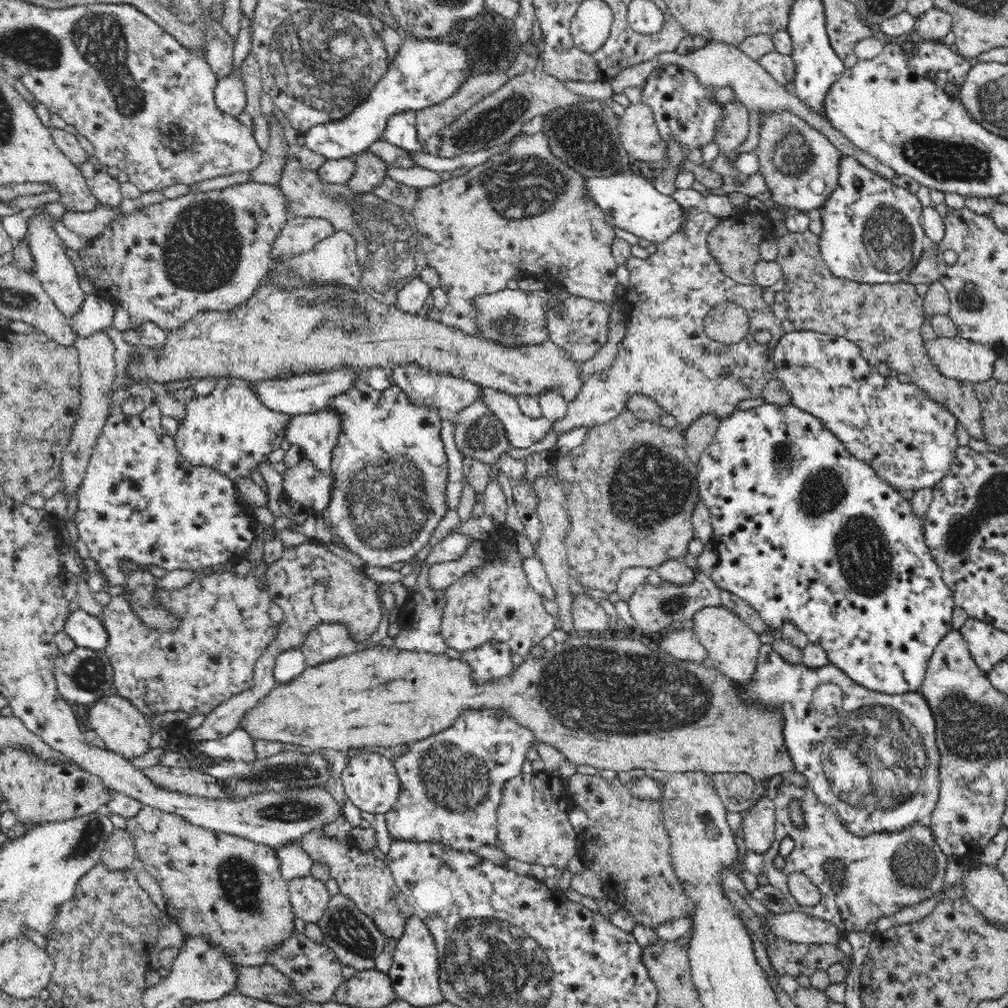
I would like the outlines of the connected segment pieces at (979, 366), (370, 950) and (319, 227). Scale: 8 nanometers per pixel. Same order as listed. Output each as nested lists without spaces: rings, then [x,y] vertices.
[[[959,337],[926,340],[926,353],[944,376],[973,383],[992,378],[994,364],[1003,355],[996,346]]]
[[[335,895],[330,898],[328,908],[317,924],[322,929],[324,943],[336,954],[342,966],[351,966],[357,971],[375,968],[375,958],[385,948],[387,937],[374,926],[370,917],[362,914],[360,909],[348,897]]]
[[[291,216],[273,242],[273,258],[308,253],[313,246],[332,236],[334,225],[326,218]]]

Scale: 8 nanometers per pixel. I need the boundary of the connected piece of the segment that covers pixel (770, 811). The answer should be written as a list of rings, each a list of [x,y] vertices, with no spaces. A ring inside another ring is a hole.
[[[763,794],[758,803],[742,816],[741,828],[746,849],[764,854],[775,840],[776,808],[773,800]]]

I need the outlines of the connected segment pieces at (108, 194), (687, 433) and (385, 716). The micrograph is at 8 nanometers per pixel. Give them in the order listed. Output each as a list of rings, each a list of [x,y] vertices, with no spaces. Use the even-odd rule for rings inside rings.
[[[88,156],[90,164],[97,167],[94,178],[88,183],[91,193],[99,200],[100,204],[116,208],[122,202],[120,193],[120,181],[117,177],[110,175],[107,167],[101,164],[99,157]]]
[[[706,412],[681,431],[685,440],[684,452],[694,464],[697,463],[706,447],[712,442],[720,421],[720,416],[716,416],[713,412]]]
[[[575,634],[569,636],[563,643],[556,643],[552,649],[548,649],[541,659],[526,658],[520,667],[511,674],[504,677],[502,681],[485,685],[474,685],[470,678],[470,665],[466,661],[452,659],[445,654],[416,652],[402,650],[393,646],[382,644],[367,649],[340,656],[330,662],[323,662],[312,667],[306,667],[296,678],[290,682],[280,682],[264,698],[257,702],[256,706],[246,710],[238,722],[238,727],[244,729],[254,740],[269,740],[283,744],[296,745],[298,748],[312,751],[324,750],[331,754],[337,752],[349,752],[353,749],[365,748],[367,746],[383,746],[384,748],[397,748],[398,746],[412,744],[416,740],[426,738],[432,734],[438,734],[452,726],[452,722],[464,712],[464,710],[476,708],[493,708],[494,710],[505,710],[516,722],[524,728],[531,730],[539,742],[552,744],[562,752],[564,760],[569,760],[578,766],[594,766],[600,770],[614,770],[614,772],[629,772],[634,768],[644,770],[663,770],[667,775],[673,773],[701,772],[710,775],[720,773],[744,773],[750,775],[755,781],[766,783],[774,776],[780,776],[783,772],[795,772],[795,764],[788,752],[784,740],[784,714],[775,706],[747,702],[741,698],[742,685],[728,678],[723,672],[714,669],[708,663],[693,663],[675,659],[662,650],[650,650],[640,641],[632,638],[619,637],[617,639],[609,636],[596,636],[586,634]],[[636,694],[646,702],[636,702]]]

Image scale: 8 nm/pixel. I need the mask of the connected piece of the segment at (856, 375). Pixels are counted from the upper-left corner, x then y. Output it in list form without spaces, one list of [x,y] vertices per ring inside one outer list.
[[[810,330],[794,331],[789,334],[786,333],[785,336],[780,338],[780,341],[776,344],[775,350],[773,351],[772,360],[777,378],[784,383],[786,391],[790,394],[792,405],[819,418],[824,423],[824,426],[827,426],[828,430],[831,430],[832,434],[835,434],[836,438],[839,438],[840,442],[843,442],[844,446],[856,456],[856,458],[868,463],[870,467],[874,468],[876,474],[880,475],[880,478],[883,478],[886,482],[890,482],[891,485],[895,486],[898,490],[933,489],[936,484],[952,470],[953,462],[956,460],[956,449],[959,447],[958,437],[956,437],[956,427],[959,422],[956,420],[956,417],[954,417],[948,409],[932,401],[918,386],[915,386],[915,384],[911,382],[902,384],[896,377],[881,376],[877,372],[876,366],[871,366],[861,356],[860,350],[855,342],[843,337],[821,334]]]

